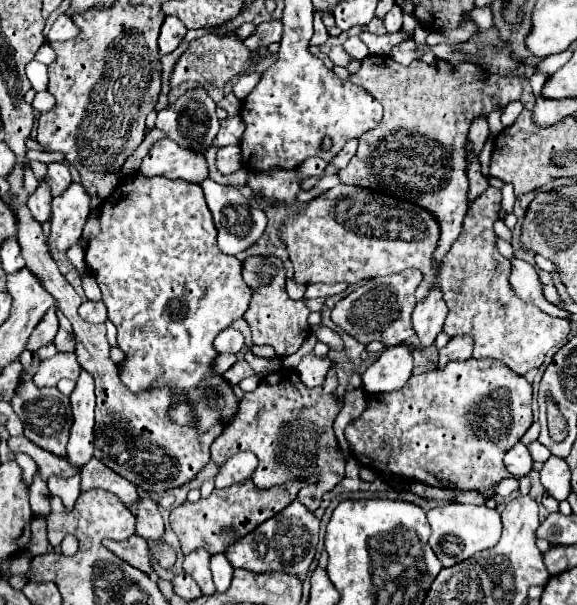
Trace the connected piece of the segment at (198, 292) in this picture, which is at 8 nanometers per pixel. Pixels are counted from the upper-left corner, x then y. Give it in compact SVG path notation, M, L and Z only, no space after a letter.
M144 176L126 178L104 200L104 204L100 208L100 220L102 220L102 232L98 234L98 238L88 242L84 262L86 262L88 268L94 270L94 276L98 280L100 290L102 290L102 300L108 308L108 320L118 328L118 348L124 352L124 360L118 364L122 384L132 392L144 392L144 390L150 390L150 388L168 386L170 390L174 390L174 394L184 394L186 400L176 400L174 406L168 410L168 416L174 422L182 424L182 426L188 426L194 418L194 426L196 426L198 434L208 432L212 426L226 426L238 414L238 398L234 394L232 384L228 380L224 380L222 374L214 372L214 360L218 356L218 350L214 350L214 338L220 330L228 328L236 318L240 318L246 312L246 308L250 306L252 290L242 280L242 262L234 256L222 254L216 246L216 228L214 228L214 222L212 222L212 214L206 206L206 200L204 200L202 186L200 184L190 184L190 182L184 182L184 180L168 180L168 178L144 178Z

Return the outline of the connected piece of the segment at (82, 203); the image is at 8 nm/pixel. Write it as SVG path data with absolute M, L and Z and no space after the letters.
M72 184L64 194L52 198L50 248L68 252L82 238L82 228L90 216L90 196L82 184Z

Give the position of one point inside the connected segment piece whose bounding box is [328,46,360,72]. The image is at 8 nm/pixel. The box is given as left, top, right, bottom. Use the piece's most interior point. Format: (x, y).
(337, 55)

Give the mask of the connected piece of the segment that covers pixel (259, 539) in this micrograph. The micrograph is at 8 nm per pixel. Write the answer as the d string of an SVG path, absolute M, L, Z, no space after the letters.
M294 500L274 518L262 522L254 532L246 534L244 538L240 538L240 542L230 546L226 550L226 558L230 560L232 566L244 568L250 572L288 572L304 580L308 566L316 554L318 526L320 526L320 520L312 512L308 512L298 500Z

